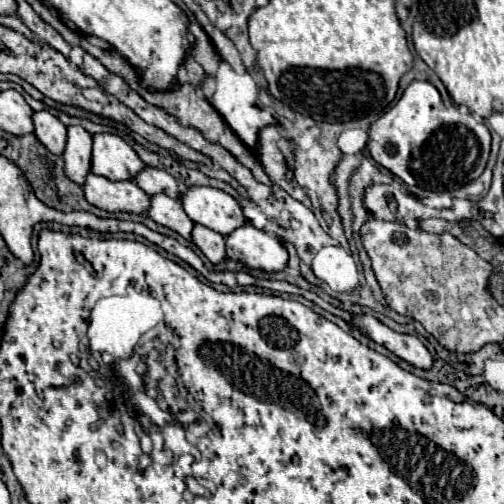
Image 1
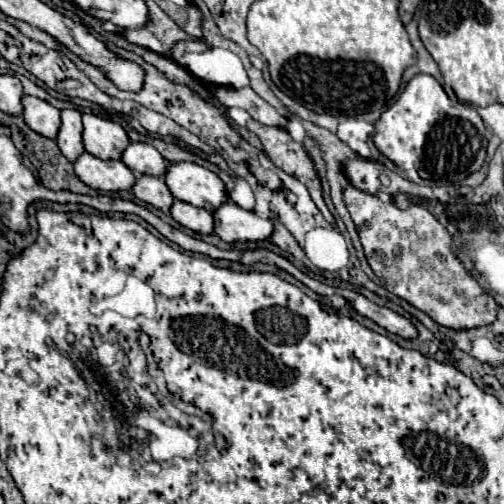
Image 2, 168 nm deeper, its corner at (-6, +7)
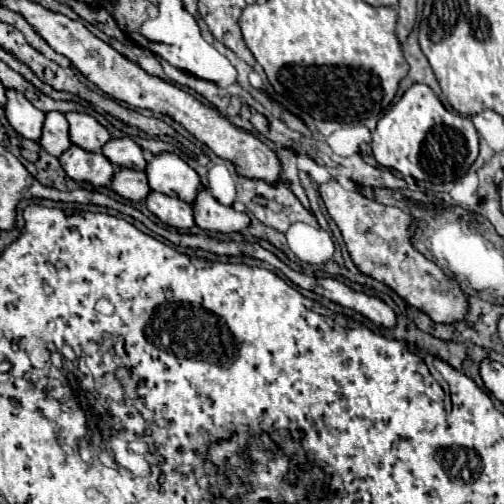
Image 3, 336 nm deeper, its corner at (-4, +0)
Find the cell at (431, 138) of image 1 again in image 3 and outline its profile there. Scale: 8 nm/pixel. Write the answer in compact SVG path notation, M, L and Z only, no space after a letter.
M415 83L379 119L371 149L379 165L395 169L405 177L427 183L451 183L461 179L475 163L479 155L479 137L469 117L447 111L431 87Z

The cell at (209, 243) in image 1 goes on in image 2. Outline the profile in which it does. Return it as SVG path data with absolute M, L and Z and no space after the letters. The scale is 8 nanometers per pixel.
M175 200L169 208L169 214L173 220L177 220L181 226L185 226L193 232L199 232L199 234L211 234L213 232L211 212L207 212L205 208L197 208L197 206L191 206L187 202Z

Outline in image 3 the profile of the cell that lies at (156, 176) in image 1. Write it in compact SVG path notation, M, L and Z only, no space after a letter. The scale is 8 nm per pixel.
M129 137L111 139L103 147L103 155L115 167L129 167L129 169L139 169L139 171L143 171L147 167L147 161L143 157L143 149Z

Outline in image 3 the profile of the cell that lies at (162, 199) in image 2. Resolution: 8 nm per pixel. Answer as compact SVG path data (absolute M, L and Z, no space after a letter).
M119 169L113 177L111 187L125 199L139 203L145 201L145 195L149 195L151 187L147 183L147 175L143 171L135 169Z

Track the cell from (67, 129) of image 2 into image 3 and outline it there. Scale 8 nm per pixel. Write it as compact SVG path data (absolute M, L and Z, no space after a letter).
M59 111L47 113L45 125L43 125L43 135L41 135L39 143L53 157L61 157L61 153L65 153L73 145L69 139L69 123L63 113L59 113Z

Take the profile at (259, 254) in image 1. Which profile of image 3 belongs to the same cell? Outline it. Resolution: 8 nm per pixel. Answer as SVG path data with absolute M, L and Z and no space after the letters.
M205 189L199 191L193 211L195 211L197 227L205 231L239 233L251 225L251 219L247 213L239 213L233 207L225 207L217 203L217 199L213 199L213 195L209 195Z

